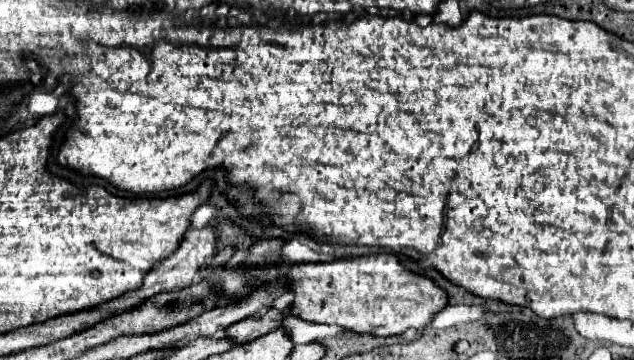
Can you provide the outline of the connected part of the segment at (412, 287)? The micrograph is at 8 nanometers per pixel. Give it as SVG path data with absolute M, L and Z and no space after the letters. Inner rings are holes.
M372 253L352 259L340 259L330 263L300 263L286 271L290 277L290 291L296 293L290 311L306 321L340 325L356 333L374 333L374 335L400 335L406 329L424 329L446 305L448 293L434 283L434 279L408 271L402 261L392 253Z

